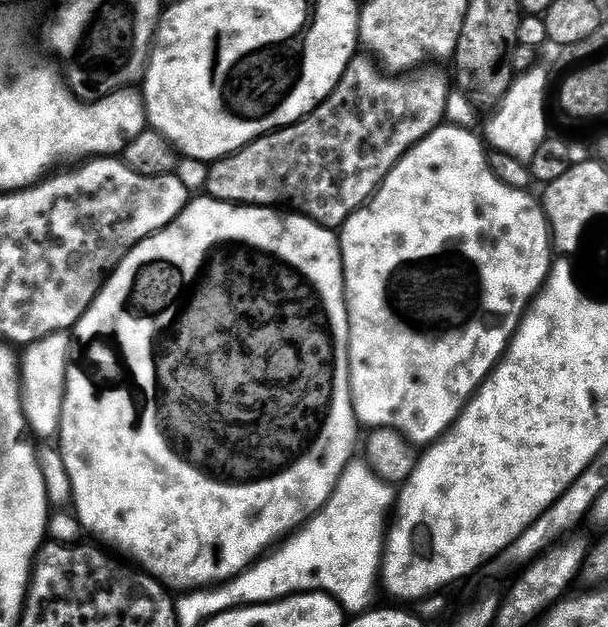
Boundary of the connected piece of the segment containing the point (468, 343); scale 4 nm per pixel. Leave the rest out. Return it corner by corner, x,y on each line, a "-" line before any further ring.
439,126
398,161
374,197
340,227
342,275
346,281
346,311
350,321
351,402
355,416
363,427
392,430
418,448
429,447
453,427
471,398
505,357
523,315
546,285
552,269
552,235
543,203
539,199
537,202
530,190
508,188
508,184
500,181
492,172
483,139
474,134
473,129
462,126

